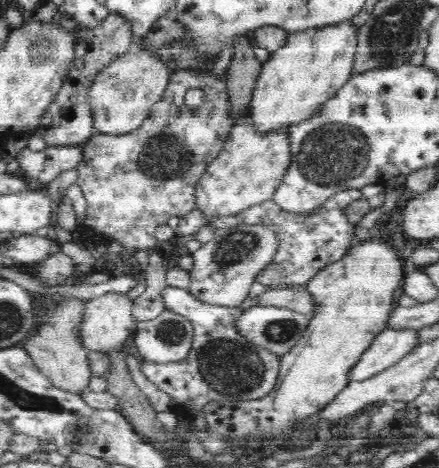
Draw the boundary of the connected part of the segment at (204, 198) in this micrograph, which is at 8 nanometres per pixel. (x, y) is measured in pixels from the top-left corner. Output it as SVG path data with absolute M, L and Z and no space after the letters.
M247 116L244 121L246 121L246 124L238 124L238 126L231 128L230 138L228 138L223 152L214 162L210 163L205 174L196 184L194 194L195 210L204 218L204 225L202 225L200 233L195 236L194 240L202 243L202 245L207 244L210 238L214 236L218 229L216 224L220 220L230 218L230 216L244 215L256 206L273 201L273 197L284 181L288 168L292 165L287 133L272 134L271 137L262 138L252 130L252 127L248 124Z

